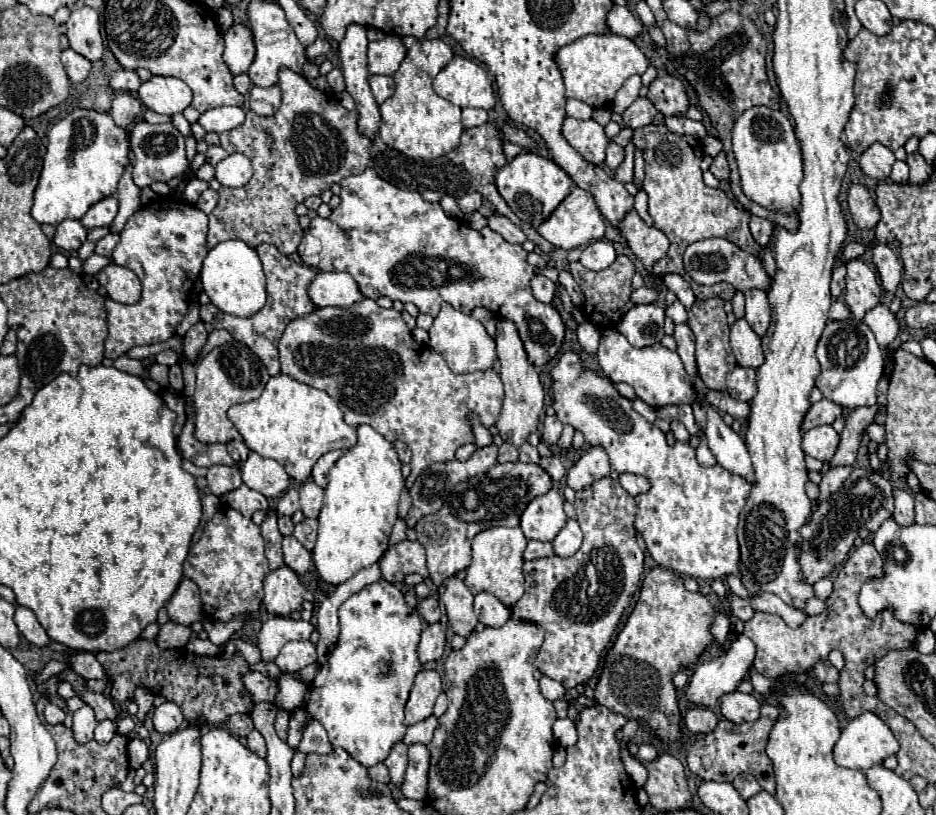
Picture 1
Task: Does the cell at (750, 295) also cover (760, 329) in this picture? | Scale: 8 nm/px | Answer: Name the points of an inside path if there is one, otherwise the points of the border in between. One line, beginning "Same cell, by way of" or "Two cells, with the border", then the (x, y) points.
Same cell, by way of (764, 325)

